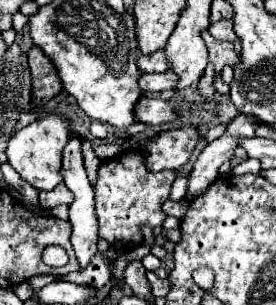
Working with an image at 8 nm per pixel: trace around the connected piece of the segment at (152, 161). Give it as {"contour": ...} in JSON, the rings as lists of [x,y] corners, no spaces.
{"contour":[[[181,127],[159,133],[159,137],[145,147],[141,147],[145,155],[145,165],[151,173],[163,171],[163,169],[179,169],[189,161],[191,151],[199,143],[201,135],[195,127]]]}

